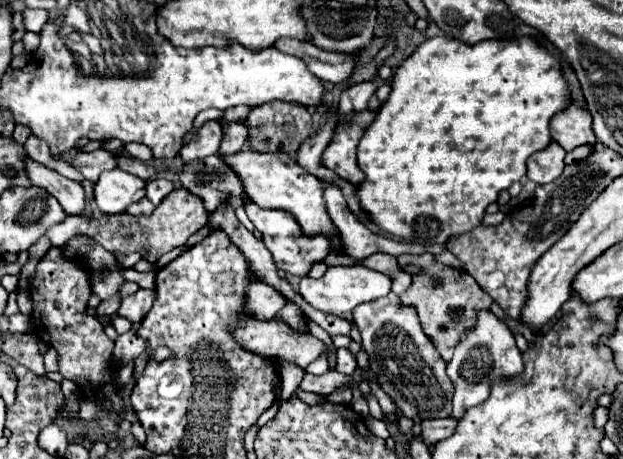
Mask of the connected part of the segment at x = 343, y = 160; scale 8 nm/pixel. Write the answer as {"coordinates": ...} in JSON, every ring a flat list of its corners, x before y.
{"coordinates":[[364,111,360,115,356,115,348,127,342,127,336,137,330,141,330,145,326,147,324,155,322,155,322,163,336,171,342,179,350,181,352,185,360,183,364,179,364,173,358,169,356,163,356,145,366,129,368,123,372,123,374,113,372,111]]}

